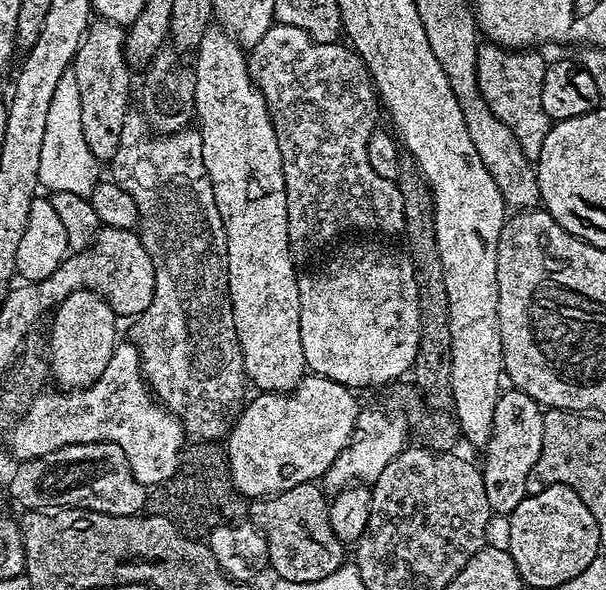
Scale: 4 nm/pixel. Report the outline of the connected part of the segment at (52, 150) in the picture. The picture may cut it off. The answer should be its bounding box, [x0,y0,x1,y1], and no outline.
[39,71,99,197]

